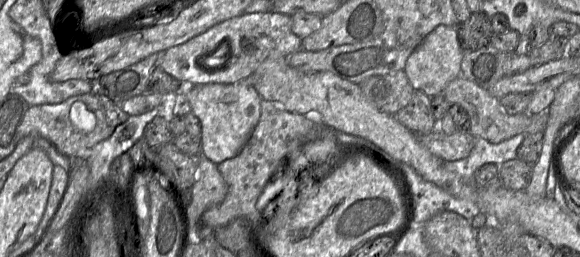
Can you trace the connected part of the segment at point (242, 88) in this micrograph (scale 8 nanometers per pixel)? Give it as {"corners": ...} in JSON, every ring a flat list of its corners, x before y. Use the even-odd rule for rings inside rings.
{"corners":[[180,81,176,93,188,99,201,122,201,156,219,164,237,156,249,141,261,115,262,98,250,83,197,84]]}

